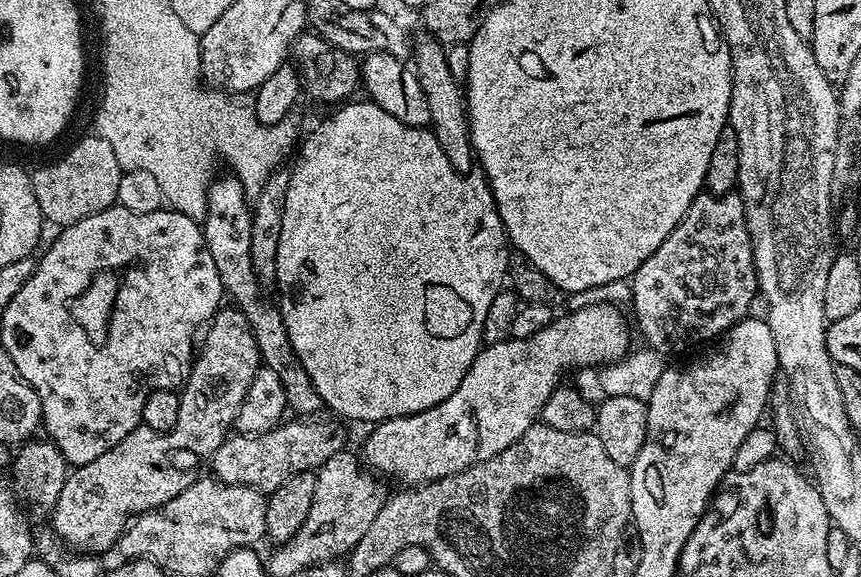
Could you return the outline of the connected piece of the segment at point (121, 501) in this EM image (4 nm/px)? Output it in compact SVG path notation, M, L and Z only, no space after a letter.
M235 306L221 307L207 325L202 343L192 361L192 368L188 371L188 378L182 385L178 422L168 432L155 432L143 426L135 428L130 434L126 434L126 438L122 438L122 442L118 442L118 446L106 450L102 458L94 458L94 462L79 465L69 475L66 486L62 486L58 502L50 509L51 531L61 541L64 539L70 547L76 548L72 550L80 554L100 554L96 552L104 552L107 548L115 549L120 543L120 535L133 518L141 512L148 512L151 508L178 498L178 494L188 488L190 476L172 461L179 452L208 458L228 439L230 429L235 425L236 415L246 398L246 390L250 390L250 382L261 366L260 351L246 317Z

